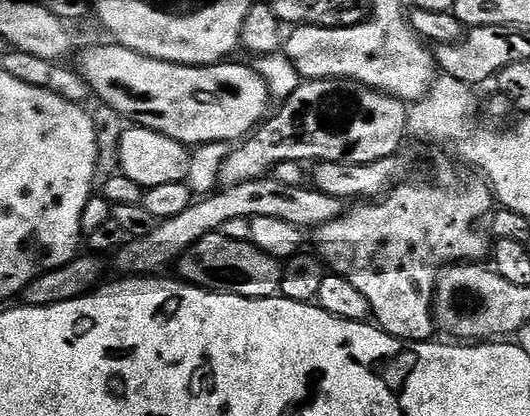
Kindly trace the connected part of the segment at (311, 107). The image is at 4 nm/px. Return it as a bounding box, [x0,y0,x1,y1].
[219,77,408,186]

